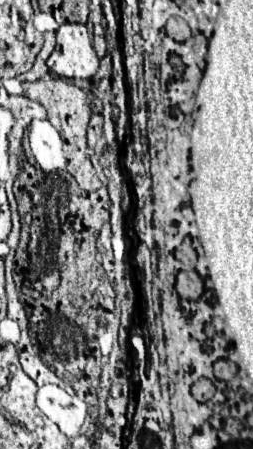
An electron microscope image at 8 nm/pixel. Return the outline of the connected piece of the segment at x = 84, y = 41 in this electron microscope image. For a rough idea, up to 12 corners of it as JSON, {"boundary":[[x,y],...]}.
{"boundary":[[63,24],[47,66],[91,78],[99,58],[83,24]]}

